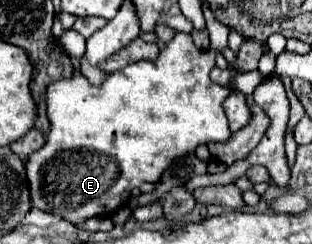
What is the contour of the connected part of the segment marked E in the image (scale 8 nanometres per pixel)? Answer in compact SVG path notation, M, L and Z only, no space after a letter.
M175 32L157 60L139 60L121 72L111 72L101 86L91 86L81 72L75 72L71 80L51 82L47 88L51 132L45 146L27 160L33 208L59 214L73 224L81 224L93 216L109 216L119 204L127 202L133 188L145 182L159 182L177 158L195 152L201 144L225 144L231 132L223 112L223 100L231 90L209 78L215 56L215 50L197 50L191 34Z

